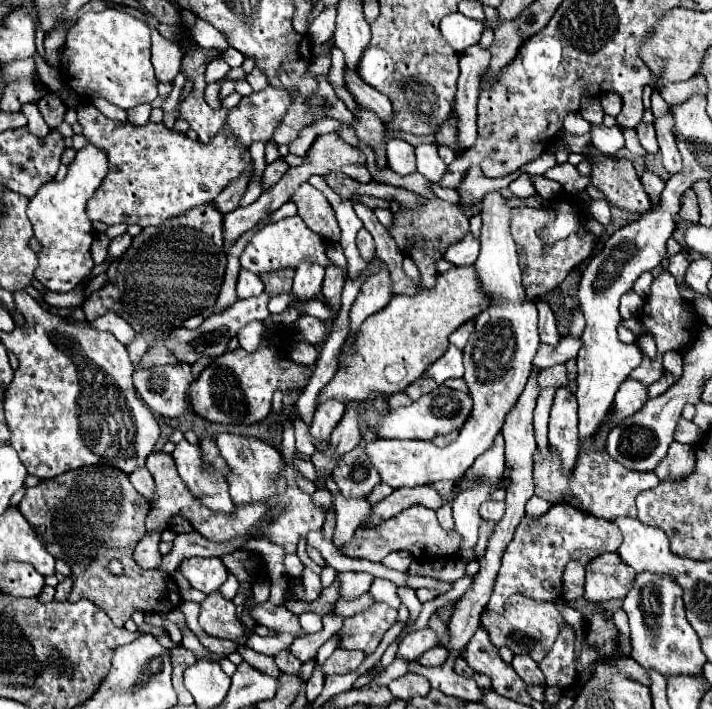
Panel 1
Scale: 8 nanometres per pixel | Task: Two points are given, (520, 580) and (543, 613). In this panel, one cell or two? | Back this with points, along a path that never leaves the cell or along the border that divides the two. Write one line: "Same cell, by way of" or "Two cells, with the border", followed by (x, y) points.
Two cells, with the border (486, 609), (497, 614), (504, 613), (506, 601), (513, 594), (526, 596), (535, 602), (553, 603)

